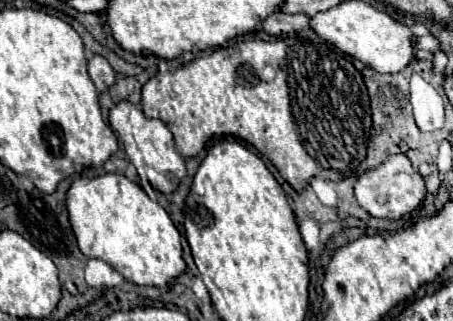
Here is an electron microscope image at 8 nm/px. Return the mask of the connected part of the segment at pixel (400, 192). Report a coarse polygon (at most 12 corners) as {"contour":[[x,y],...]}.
{"contour":[[390,155],[358,177],[354,195],[372,217],[400,219],[426,197],[410,159]]}

